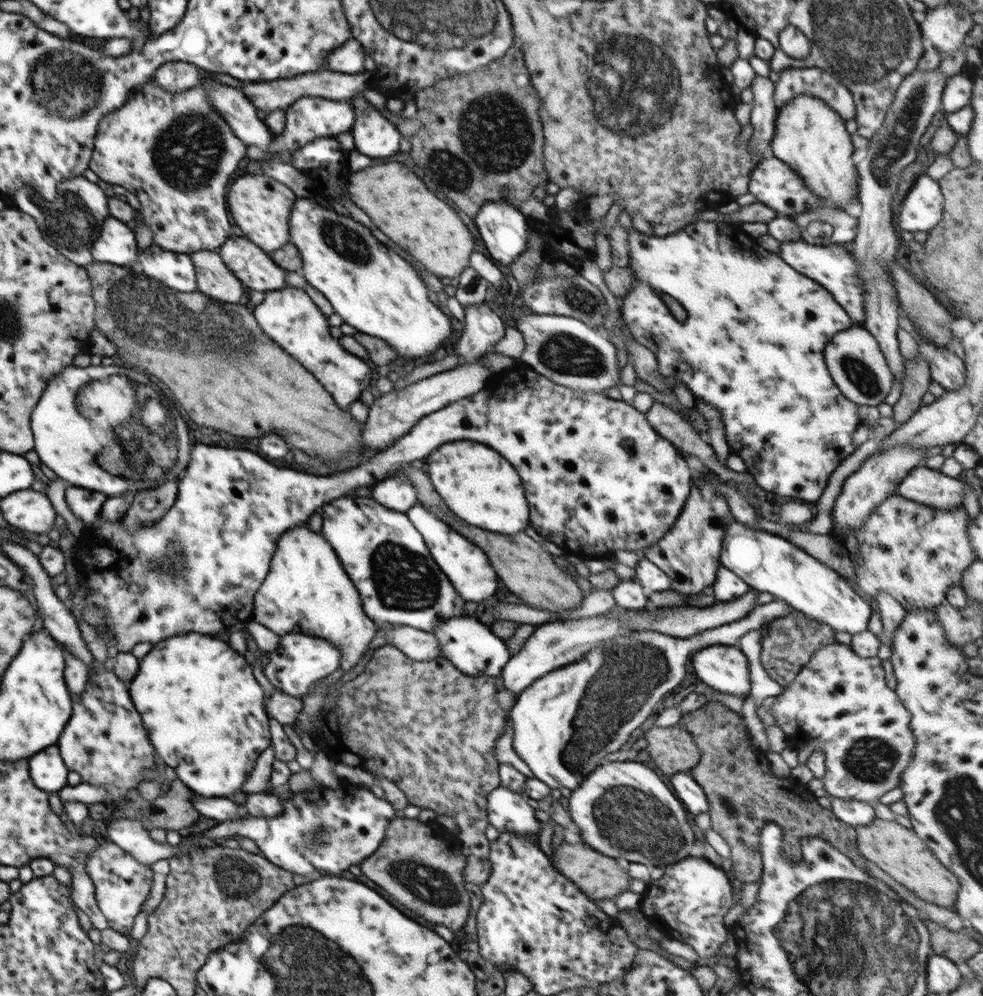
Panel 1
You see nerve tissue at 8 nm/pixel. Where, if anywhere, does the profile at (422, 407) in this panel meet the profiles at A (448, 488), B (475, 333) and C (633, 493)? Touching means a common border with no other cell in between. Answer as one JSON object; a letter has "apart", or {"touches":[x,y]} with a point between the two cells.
{"A":"apart","B":{"touches":[467,364]},"C":{"touches":[439,409]}}

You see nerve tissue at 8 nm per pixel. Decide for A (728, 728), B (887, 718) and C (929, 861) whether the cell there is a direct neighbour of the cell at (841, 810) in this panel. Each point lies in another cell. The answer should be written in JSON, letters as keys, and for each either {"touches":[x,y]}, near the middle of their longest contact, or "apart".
{"A":{"touches":[841,821]},"B":{"touches":[853,799]},"C":{"touches":[866,825]}}

